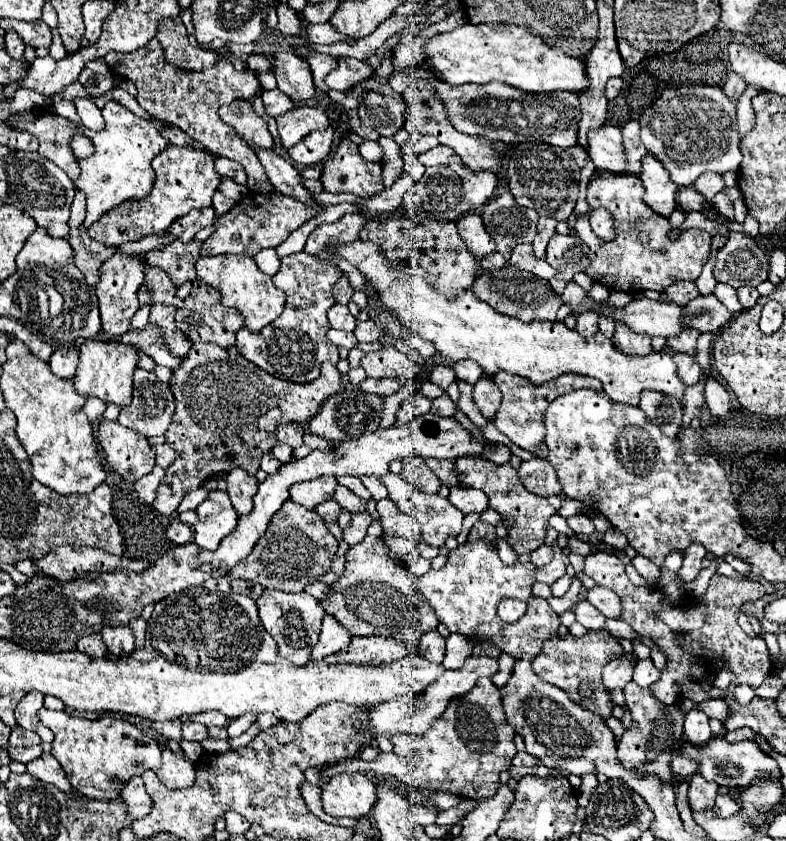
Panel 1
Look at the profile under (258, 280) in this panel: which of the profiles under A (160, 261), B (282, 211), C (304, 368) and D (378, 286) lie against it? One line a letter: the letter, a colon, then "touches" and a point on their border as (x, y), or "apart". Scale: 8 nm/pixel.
A: touches (195, 268)
B: touches (227, 253)
C: touches (277, 316)
D: apart

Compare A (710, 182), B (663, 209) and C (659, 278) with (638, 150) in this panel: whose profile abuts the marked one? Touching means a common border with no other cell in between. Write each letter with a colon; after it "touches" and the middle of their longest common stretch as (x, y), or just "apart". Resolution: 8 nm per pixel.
A: apart
B: touches (641, 164)
C: touches (631, 175)

